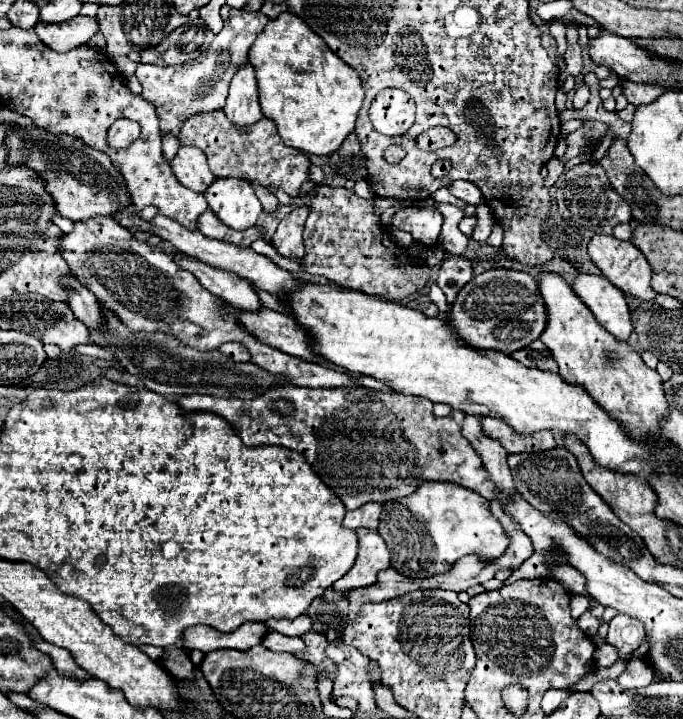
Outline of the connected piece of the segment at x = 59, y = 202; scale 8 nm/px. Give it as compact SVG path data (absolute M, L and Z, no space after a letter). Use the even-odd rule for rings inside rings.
M17 130L7 134L9 162L23 162L39 172L47 180L47 192L51 192L57 212L73 222L89 220L95 216L113 216L131 204L131 194L125 186L121 172L109 162L107 154L93 150L71 136L57 136L47 130Z

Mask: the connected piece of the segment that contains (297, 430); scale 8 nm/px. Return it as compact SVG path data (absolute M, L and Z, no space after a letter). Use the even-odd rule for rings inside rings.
M275 386L265 390L261 396L253 400L241 398L219 398L211 394L187 394L175 400L183 412L201 410L213 412L225 418L241 438L245 446L263 446L275 444L297 450L311 464L313 472L337 494L337 498L345 504L347 510L357 510L367 502L387 502L395 498L403 498L411 494L415 486L423 480L437 482L455 482L465 488L479 492L485 498L491 498L491 478L483 470L479 456L471 448L471 444L461 436L459 426L451 416L437 418L433 414L433 402L417 396L403 394L383 394L369 388L299 388L299 386ZM277 398L291 400L295 404L295 412L289 416L281 416L273 410L271 402Z

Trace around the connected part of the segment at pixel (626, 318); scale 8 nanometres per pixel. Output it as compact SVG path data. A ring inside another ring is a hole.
M581 274L577 282L573 282L573 290L587 304L587 308L595 314L605 330L609 330L621 342L629 340L633 332L631 314L619 288L615 288L603 276Z

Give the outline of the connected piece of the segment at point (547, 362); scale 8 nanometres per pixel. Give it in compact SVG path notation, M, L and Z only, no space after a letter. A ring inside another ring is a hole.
M535 340L531 346L521 348L521 350L513 352L511 356L517 358L523 366L539 368L539 370L549 370L549 372L557 372L557 362L553 360L551 352L541 344L541 340Z

